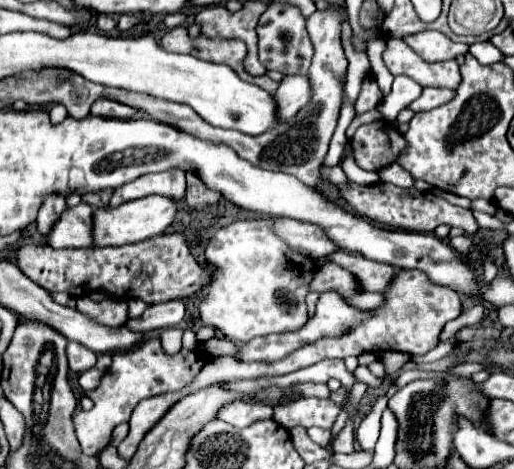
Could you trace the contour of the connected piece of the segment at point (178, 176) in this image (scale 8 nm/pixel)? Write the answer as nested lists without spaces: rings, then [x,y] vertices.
[[[180,170],[160,172],[160,174],[146,174],[142,178],[136,178],[134,182],[128,182],[126,186],[120,186],[114,190],[110,198],[110,206],[120,206],[128,200],[160,194],[174,200],[182,200],[186,192],[186,180]]]

